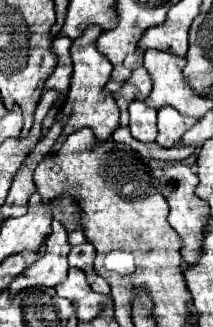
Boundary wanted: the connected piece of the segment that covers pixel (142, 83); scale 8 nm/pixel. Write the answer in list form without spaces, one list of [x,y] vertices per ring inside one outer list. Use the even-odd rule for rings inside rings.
[[[139,66],[133,70],[131,78],[125,80],[125,82],[115,82],[115,80],[109,80],[105,84],[105,90],[115,98],[119,110],[121,110],[121,120],[119,120],[119,126],[127,126],[129,124],[129,112],[127,112],[127,106],[133,102],[133,100],[145,100],[147,94],[151,92],[151,76],[149,72]]]

